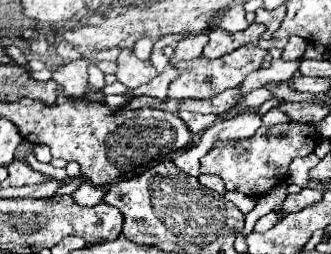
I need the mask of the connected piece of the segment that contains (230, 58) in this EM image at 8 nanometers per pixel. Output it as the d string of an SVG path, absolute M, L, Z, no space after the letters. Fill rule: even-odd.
M243 45L219 59L213 59L213 61L205 61L201 63L199 67L193 65L191 71L185 71L187 65L183 63L181 67L181 73L175 81L169 83L169 91L167 91L167 97L169 99L211 99L215 97L217 93L225 91L225 89L231 89L231 87L237 87L243 83L243 79L251 73L251 71L257 71L263 63L263 57L267 55L267 51L263 51L261 47L257 45Z

